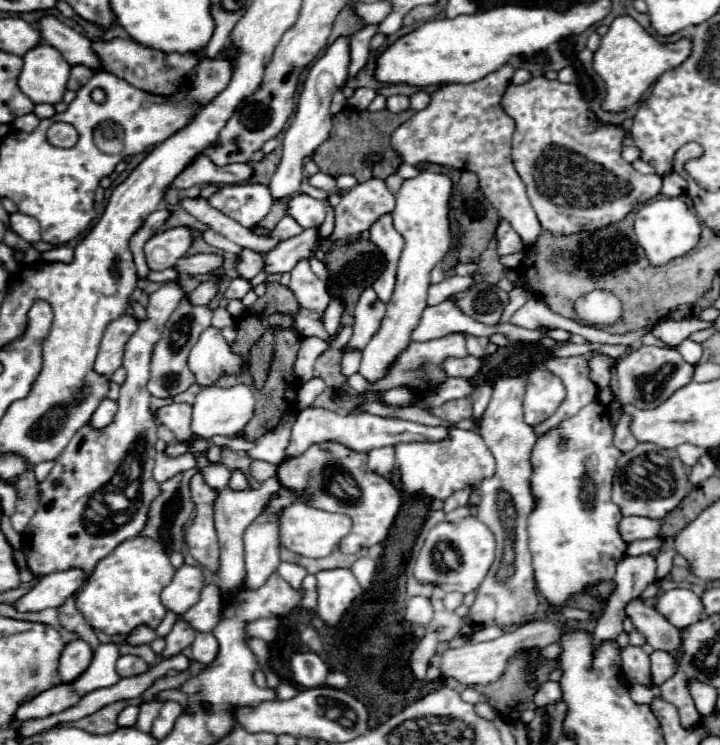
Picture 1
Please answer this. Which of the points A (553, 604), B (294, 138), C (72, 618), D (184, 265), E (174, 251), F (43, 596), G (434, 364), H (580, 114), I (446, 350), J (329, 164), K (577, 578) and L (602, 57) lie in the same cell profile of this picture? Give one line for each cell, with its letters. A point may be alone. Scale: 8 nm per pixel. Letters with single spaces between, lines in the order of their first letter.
A K
B
C
D
E
F
G I
H
J
L

